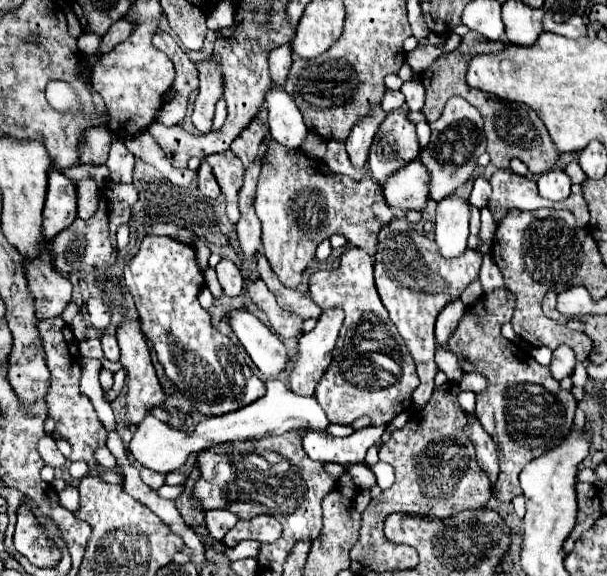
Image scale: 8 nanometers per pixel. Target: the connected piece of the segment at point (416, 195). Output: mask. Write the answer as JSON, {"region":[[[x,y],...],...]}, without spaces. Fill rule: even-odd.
{"region":[[[414,159],[394,171],[382,185],[384,199],[392,209],[424,209],[428,201],[428,171]]]}

